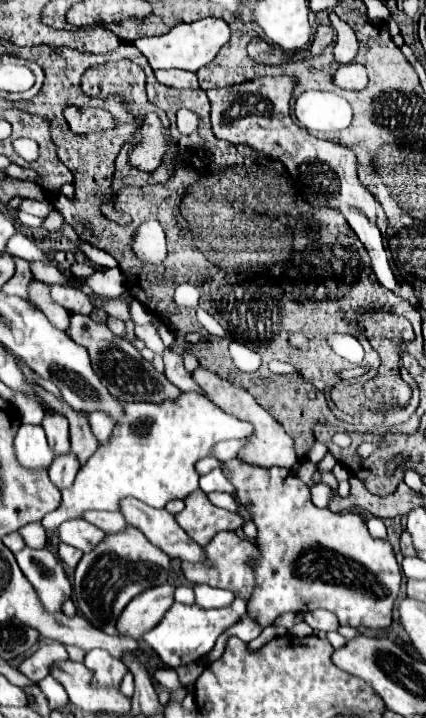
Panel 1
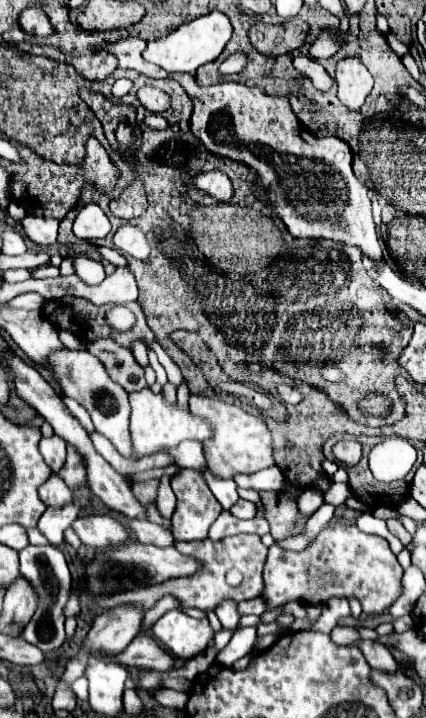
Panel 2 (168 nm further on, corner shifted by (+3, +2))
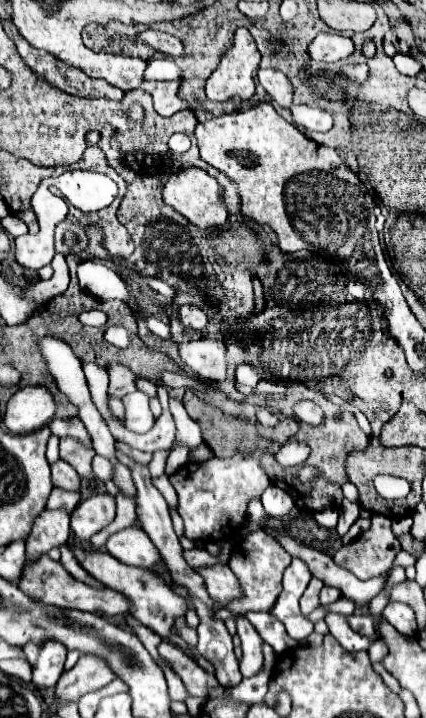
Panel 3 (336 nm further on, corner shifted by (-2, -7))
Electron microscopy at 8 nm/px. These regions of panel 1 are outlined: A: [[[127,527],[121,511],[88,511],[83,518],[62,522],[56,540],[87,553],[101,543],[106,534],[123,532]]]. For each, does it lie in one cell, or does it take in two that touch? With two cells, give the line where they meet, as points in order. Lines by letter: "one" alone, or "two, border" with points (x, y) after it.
A: two, border (82, 518), (100, 527), (106, 533)

